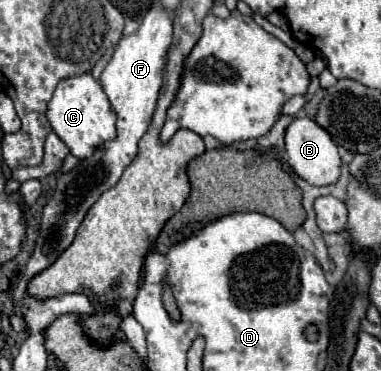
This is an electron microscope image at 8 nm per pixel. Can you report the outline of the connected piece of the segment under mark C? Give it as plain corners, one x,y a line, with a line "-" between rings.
83,73
77,77
69,77
63,79
55,93
53,99
49,103
47,109
47,119
53,127
53,131
61,137
61,141
65,141
65,145
69,145
71,155
79,157
79,159
87,159
95,153
95,149
99,149
103,143
115,139
115,121
117,115
101,87
101,83
97,79
93,79
91,73

